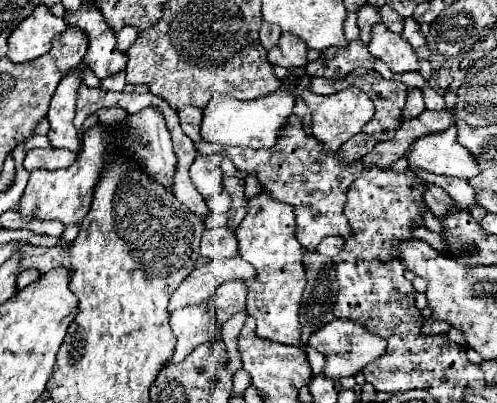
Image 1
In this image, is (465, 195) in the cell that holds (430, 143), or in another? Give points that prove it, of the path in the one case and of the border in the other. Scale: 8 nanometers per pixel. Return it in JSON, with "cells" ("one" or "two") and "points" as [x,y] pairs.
{"cells":"two","points":[[416,171],[424,171],[436,175],[460,178],[469,181]]}

